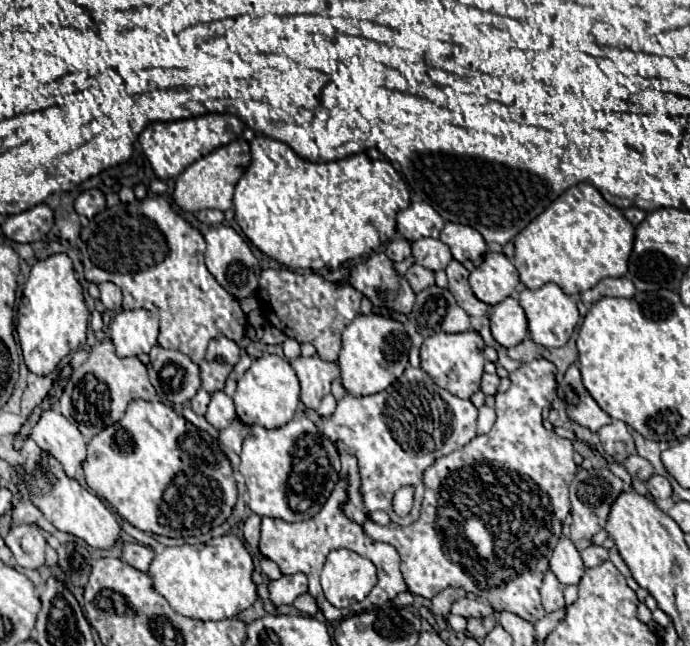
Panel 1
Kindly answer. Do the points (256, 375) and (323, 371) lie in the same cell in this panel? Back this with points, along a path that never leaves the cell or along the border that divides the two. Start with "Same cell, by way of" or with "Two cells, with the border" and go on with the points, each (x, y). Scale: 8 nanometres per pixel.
Two cells, with the border (289, 360), (290, 365), (292, 366), (292, 369), (294, 369), (294, 371), (296, 372), (296, 375), (298, 376), (301, 385), (301, 405)

